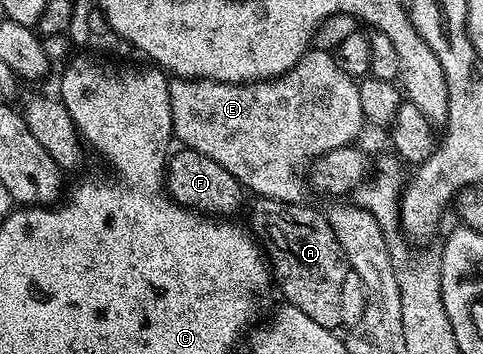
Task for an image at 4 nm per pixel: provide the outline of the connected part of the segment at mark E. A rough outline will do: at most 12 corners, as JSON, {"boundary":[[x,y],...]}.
{"boundary":[[308,50],[254,84],[170,81],[171,131],[248,193],[304,203],[365,129],[356,77]]}

